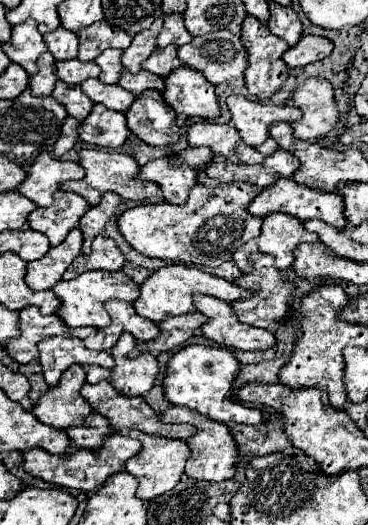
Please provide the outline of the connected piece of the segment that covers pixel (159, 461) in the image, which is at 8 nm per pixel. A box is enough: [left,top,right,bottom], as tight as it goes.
[127,431,189,501]

